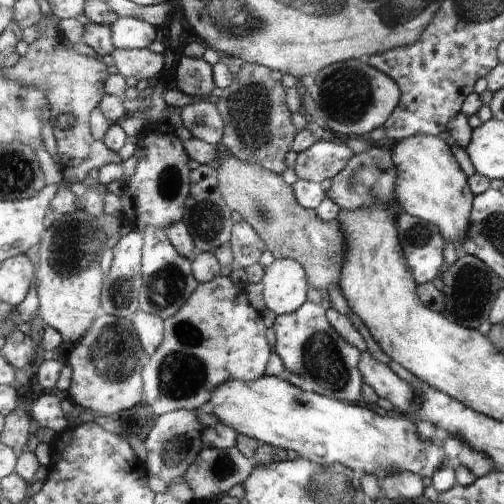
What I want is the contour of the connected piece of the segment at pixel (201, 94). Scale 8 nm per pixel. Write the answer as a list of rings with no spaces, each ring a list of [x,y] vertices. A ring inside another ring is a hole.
[[[183,55],[175,73],[178,88],[196,100],[208,98],[217,86],[215,67],[204,59]]]

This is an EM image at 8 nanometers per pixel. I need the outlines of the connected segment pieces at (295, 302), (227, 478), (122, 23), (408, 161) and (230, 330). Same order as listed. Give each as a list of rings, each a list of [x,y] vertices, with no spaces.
[[[275,259],[268,267],[264,267],[262,277],[262,294],[268,309],[274,314],[290,314],[306,304],[308,292],[307,274],[303,265],[294,259]]]
[[[205,447],[198,460],[188,470],[184,481],[191,487],[195,499],[201,502],[215,501],[223,495],[227,495],[234,484],[243,484],[255,470],[255,463],[243,455],[238,448],[228,450],[214,447]]]
[[[120,17],[112,26],[117,49],[148,49],[158,38],[158,28],[134,17]]]
[[[440,135],[404,138],[395,144],[392,162],[396,165],[395,200],[402,212],[432,222],[449,242],[457,245],[462,242],[464,236],[467,236],[475,194],[470,192],[469,180],[466,180],[466,174],[460,170],[456,158],[452,156],[450,146]]]
[[[218,276],[212,282],[200,283],[191,300],[174,318],[165,320],[166,338],[158,352],[151,356],[143,372],[145,380],[144,402],[161,417],[179,410],[201,411],[210,409],[215,391],[232,380],[252,382],[264,377],[264,370],[270,358],[266,342],[264,320],[250,303],[245,290],[233,283],[232,277]]]

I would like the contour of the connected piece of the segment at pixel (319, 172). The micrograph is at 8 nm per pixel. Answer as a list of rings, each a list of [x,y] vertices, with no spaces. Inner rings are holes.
[[[316,141],[298,154],[295,171],[302,180],[320,183],[346,168],[353,151],[346,143]]]

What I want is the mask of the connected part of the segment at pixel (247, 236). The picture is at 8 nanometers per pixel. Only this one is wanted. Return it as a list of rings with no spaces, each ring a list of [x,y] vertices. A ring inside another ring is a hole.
[[[244,220],[235,224],[230,245],[234,264],[244,269],[247,269],[250,264],[258,263],[260,254],[266,250],[266,246],[264,246],[260,235],[255,231],[255,227],[250,226]]]

